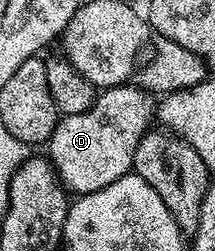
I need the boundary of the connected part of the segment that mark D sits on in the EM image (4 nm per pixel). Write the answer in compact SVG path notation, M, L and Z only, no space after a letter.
M118 84L115 88L102 89L96 95L95 104L85 114L64 116L56 124L51 139L45 145L46 155L49 157L51 167L59 178L59 183L71 194L96 192L121 177L128 175L135 166L135 151L139 139L148 131L150 120L153 120L153 100L144 89L131 84Z

